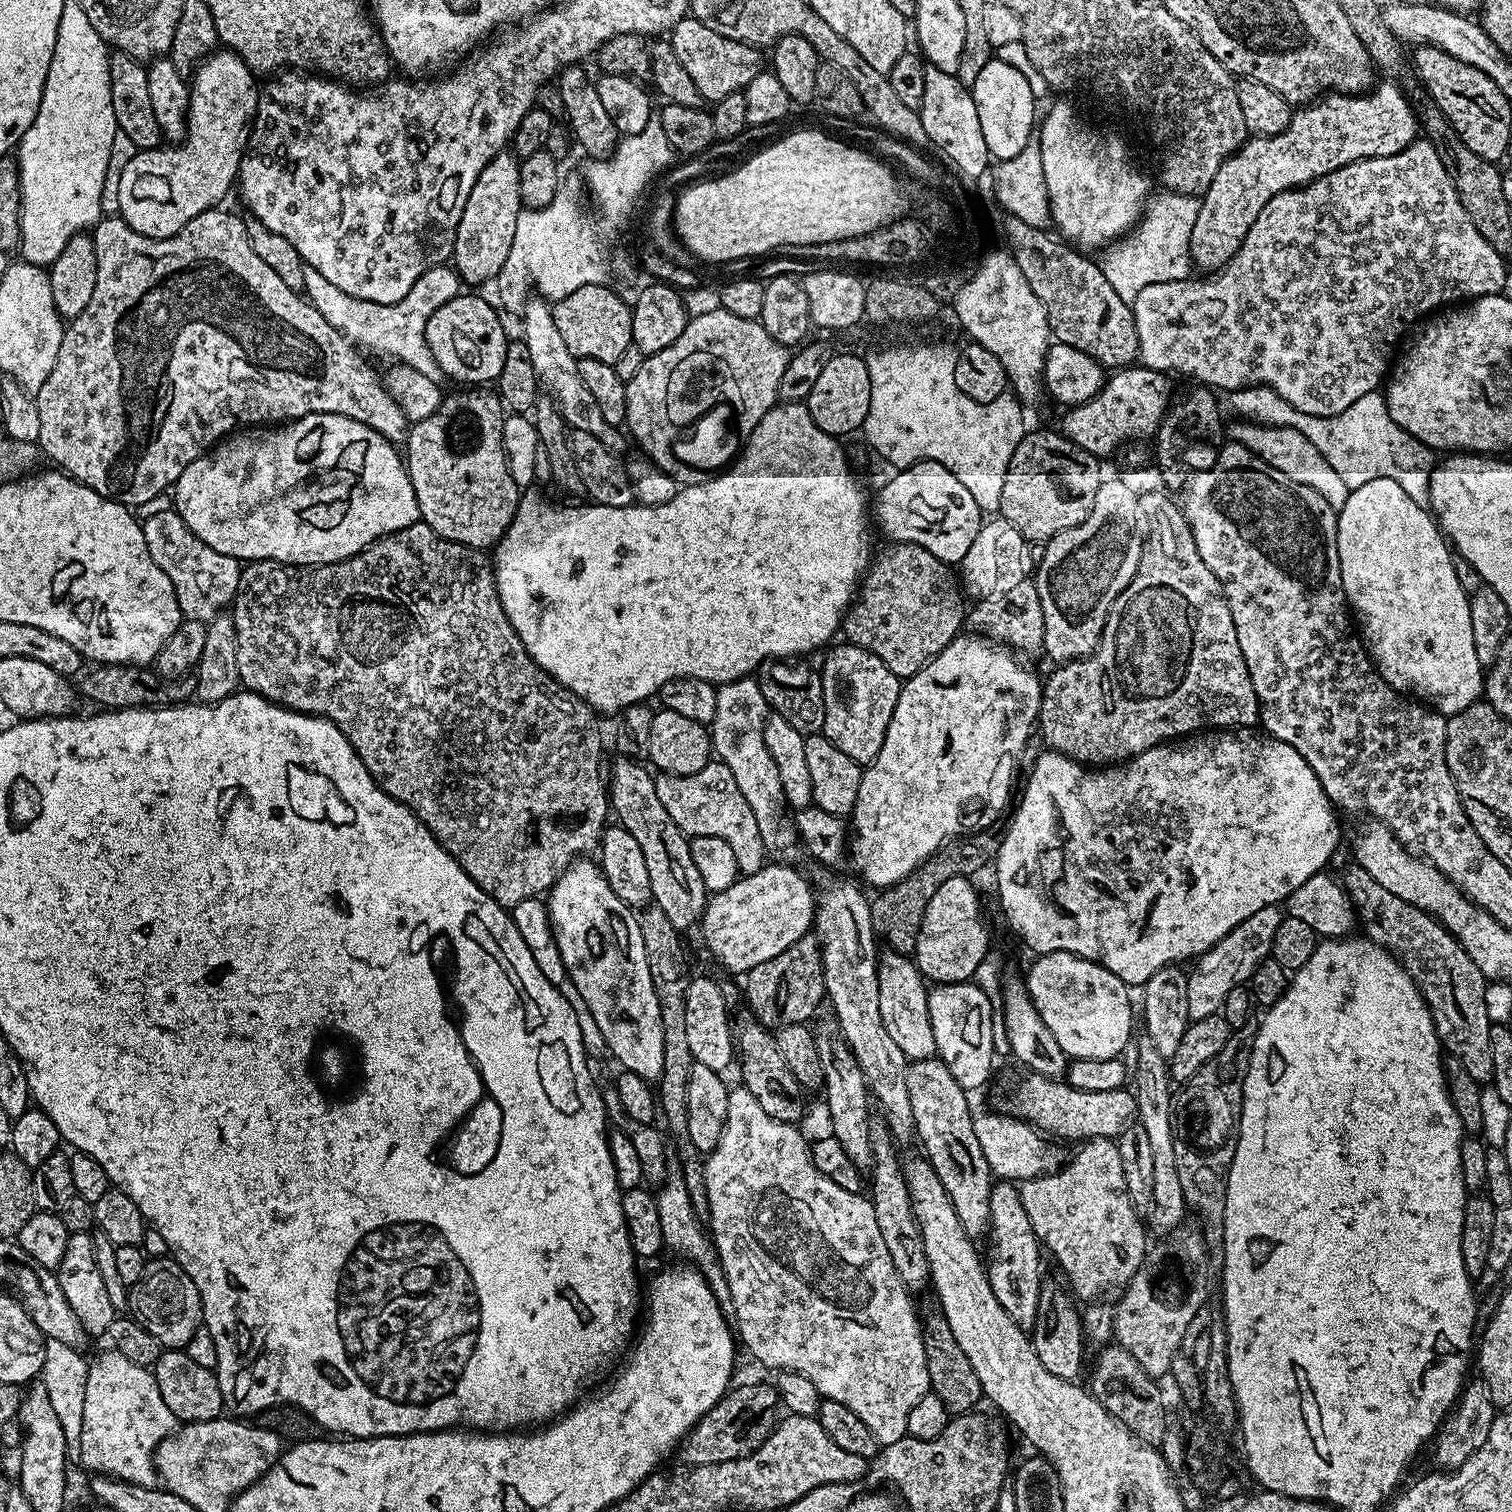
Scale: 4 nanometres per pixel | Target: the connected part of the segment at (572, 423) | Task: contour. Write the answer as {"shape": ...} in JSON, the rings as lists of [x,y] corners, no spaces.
{"shape":[[[532,298],[525,304],[522,313],[522,319],[524,319],[522,339],[526,350],[530,350],[530,362],[534,362],[536,378],[546,389],[547,395],[556,401],[569,429],[586,430],[594,434],[598,442],[602,442],[613,452],[623,453],[625,433],[620,428],[610,426],[610,422],[602,418],[602,410],[594,394],[586,390],[586,382],[582,382],[582,374],[578,374],[576,365],[578,357],[570,354],[570,350],[566,350],[566,342],[562,339],[558,326],[554,326],[552,310],[553,305],[549,301],[543,298]]]}

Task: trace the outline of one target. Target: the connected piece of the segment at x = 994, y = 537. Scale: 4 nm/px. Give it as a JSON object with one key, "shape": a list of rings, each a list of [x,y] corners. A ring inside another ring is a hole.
{"shape":[[[1004,517],[987,519],[960,563],[960,581],[965,595],[971,599],[974,597],[974,600],[988,600],[1029,579],[1036,565],[1031,548],[1031,543],[1010,522],[1006,522]]]}

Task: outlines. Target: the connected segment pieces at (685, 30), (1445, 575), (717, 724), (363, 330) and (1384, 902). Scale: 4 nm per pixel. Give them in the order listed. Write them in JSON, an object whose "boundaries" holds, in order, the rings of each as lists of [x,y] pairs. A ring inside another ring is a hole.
{"boundaries":[[[[691,18],[679,20],[672,27],[670,39],[678,62],[682,62],[694,86],[698,86],[698,94],[708,102],[726,98],[726,94],[743,92],[766,64],[765,57],[764,60],[760,57],[763,56],[761,49],[734,42],[734,38],[722,38],[722,34],[714,34],[710,26],[702,26],[702,22]]],[[[1378,478],[1350,491],[1348,498],[1346,498],[1346,506],[1342,506],[1338,510],[1336,541],[1338,542],[1338,558],[1340,559],[1344,595],[1358,621],[1358,628],[1362,633],[1362,643],[1368,650],[1368,657],[1372,659],[1376,673],[1395,692],[1407,694],[1412,698],[1419,698],[1425,705],[1431,706],[1445,718],[1457,716],[1462,710],[1477,703],[1484,690],[1486,672],[1480,667],[1478,654],[1474,651],[1474,630],[1470,627],[1470,606],[1468,605],[1470,596],[1469,593],[1462,590],[1462,582],[1455,574],[1456,561],[1453,549],[1444,533],[1440,531],[1440,525],[1436,523],[1436,517],[1432,515],[1431,511],[1418,502],[1412,501],[1406,491],[1394,480]]],[[[745,678],[719,685],[710,725],[712,752],[720,755],[717,756],[719,763],[726,765],[730,774],[734,774],[734,782],[738,782],[738,790],[742,790],[742,798],[750,802],[750,810],[754,810],[754,818],[758,818],[765,853],[773,861],[795,865],[796,859],[802,856],[802,845],[789,817],[788,820],[784,817],[786,805],[782,778],[778,778],[778,766],[774,766],[774,758],[770,758],[770,750],[766,748],[764,723],[769,715],[768,703],[755,679]]],[[[441,266],[426,270],[426,274],[422,274],[422,278],[414,282],[410,294],[406,294],[406,298],[402,298],[397,304],[382,304],[354,298],[353,295],[348,295],[326,282],[326,278],[318,274],[318,270],[309,267],[305,267],[304,270],[303,291],[308,302],[330,322],[330,326],[347,336],[353,344],[361,349],[369,348],[380,356],[389,356],[397,365],[418,370],[418,374],[424,374],[431,380],[441,379],[440,367],[434,362],[424,335],[430,314],[434,314],[438,306],[461,295],[462,281],[456,275],[455,267]]],[[[1349,864],[1342,885],[1352,900],[1359,923],[1364,923],[1363,935],[1391,952],[1408,971],[1432,1011],[1432,1021],[1443,1051],[1451,1059],[1462,1062],[1462,1070],[1466,1070],[1470,1078],[1491,1081],[1494,1074],[1494,1053],[1490,1051],[1493,1022],[1486,1012],[1489,981],[1482,970],[1474,966],[1474,958],[1466,954],[1464,947],[1435,916],[1418,906],[1410,906],[1410,902],[1402,902],[1398,894],[1390,894],[1390,890],[1378,886],[1362,865]]]]}

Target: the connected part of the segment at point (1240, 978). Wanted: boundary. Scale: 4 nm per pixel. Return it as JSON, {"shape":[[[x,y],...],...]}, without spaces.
{"shape":[[[1267,904],[1258,914],[1250,914],[1230,934],[1226,934],[1210,950],[1206,950],[1191,965],[1188,972],[1186,998],[1190,998],[1189,1021],[1207,1016],[1215,1016],[1223,1009],[1226,994],[1237,986],[1244,986],[1251,981],[1254,970],[1264,960],[1269,959],[1274,933],[1284,921],[1285,913],[1275,904]]]}

